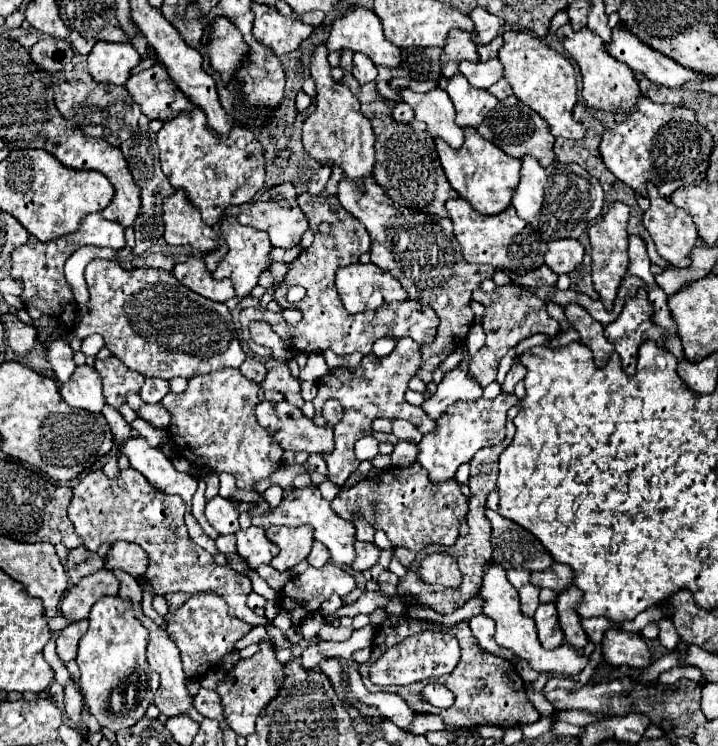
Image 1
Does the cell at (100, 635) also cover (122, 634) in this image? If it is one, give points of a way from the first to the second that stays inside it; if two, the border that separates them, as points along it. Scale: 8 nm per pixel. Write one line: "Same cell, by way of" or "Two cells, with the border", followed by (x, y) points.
Same cell, by way of (111, 636)

